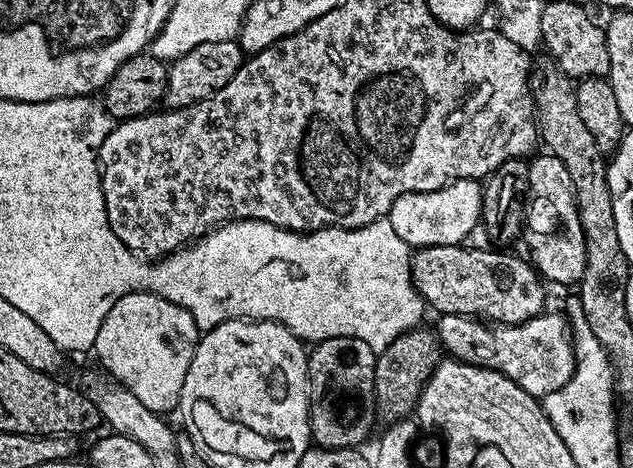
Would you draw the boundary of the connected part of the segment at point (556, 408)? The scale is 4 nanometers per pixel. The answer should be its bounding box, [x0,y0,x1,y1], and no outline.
[543,298,615,450]

